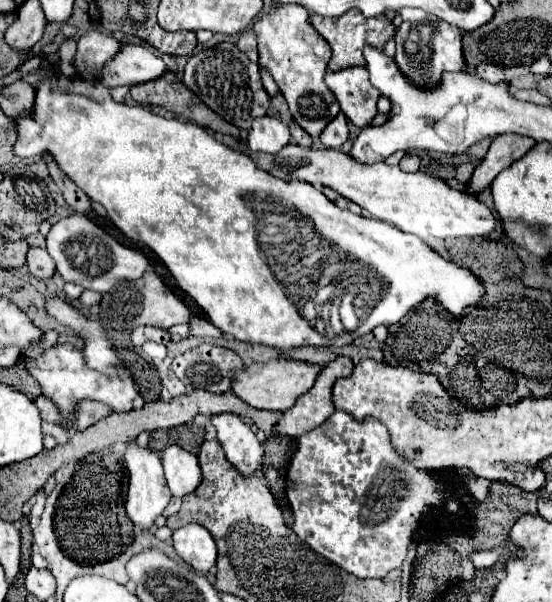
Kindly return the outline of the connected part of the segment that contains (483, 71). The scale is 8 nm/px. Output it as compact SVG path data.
M483 63L483 65L477 67L477 75L481 79L489 81L489 83L501 83L501 81L505 81L503 69L501 67L495 67L495 65L487 65L487 63Z

